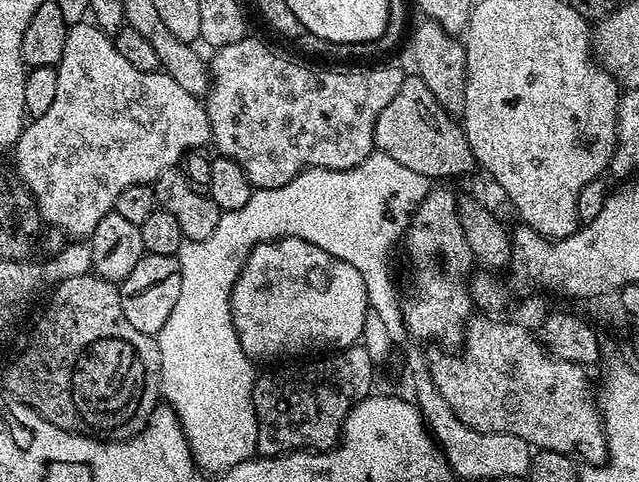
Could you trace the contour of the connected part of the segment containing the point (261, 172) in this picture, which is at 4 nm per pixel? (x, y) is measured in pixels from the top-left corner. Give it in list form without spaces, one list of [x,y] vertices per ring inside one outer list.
[[[254,38],[233,42],[233,46],[221,46],[214,49],[212,56],[215,57],[210,57],[209,60],[211,86],[205,95],[207,117],[211,123],[211,144],[213,148],[216,148],[214,151],[218,155],[233,158],[233,162],[237,162],[241,166],[241,170],[245,170],[252,189],[285,186],[290,180],[297,178],[297,174],[301,174],[306,168],[349,170],[361,162],[365,162],[365,158],[369,158],[372,152],[376,151],[375,123],[377,122],[377,114],[381,114],[381,110],[385,110],[385,106],[389,106],[389,102],[393,102],[393,98],[397,95],[397,90],[401,90],[401,82],[405,78],[403,69],[395,62],[393,64],[377,64],[378,62],[375,62],[371,64],[372,68],[362,68],[363,64],[359,62],[344,62],[345,64],[340,68],[322,68],[319,64],[306,64],[303,60],[282,56],[281,53],[274,52],[265,41],[254,40]]]

